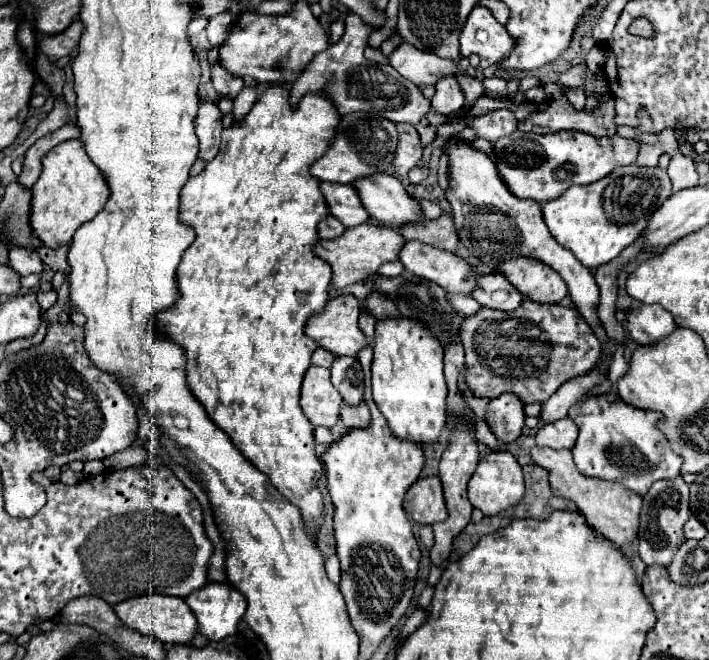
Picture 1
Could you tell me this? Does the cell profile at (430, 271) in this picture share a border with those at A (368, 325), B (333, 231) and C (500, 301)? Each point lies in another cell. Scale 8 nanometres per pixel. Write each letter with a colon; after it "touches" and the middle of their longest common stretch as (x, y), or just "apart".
A: apart
B: apart
C: touches (475, 285)

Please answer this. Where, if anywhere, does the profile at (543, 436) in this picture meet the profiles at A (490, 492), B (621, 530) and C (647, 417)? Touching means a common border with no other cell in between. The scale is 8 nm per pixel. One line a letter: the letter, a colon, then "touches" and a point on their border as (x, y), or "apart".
A: apart
B: touches (554, 449)
C: touches (576, 429)

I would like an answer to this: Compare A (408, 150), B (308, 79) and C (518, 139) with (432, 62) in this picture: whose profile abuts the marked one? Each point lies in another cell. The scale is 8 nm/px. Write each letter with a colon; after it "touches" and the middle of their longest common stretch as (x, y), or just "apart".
A: apart
B: touches (403, 76)
C: apart

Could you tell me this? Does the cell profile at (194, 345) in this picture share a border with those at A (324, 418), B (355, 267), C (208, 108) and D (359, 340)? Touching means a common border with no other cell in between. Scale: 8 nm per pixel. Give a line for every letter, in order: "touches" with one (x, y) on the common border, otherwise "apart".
A: touches (298, 398)
B: touches (325, 260)
C: touches (219, 146)
D: touches (307, 323)

